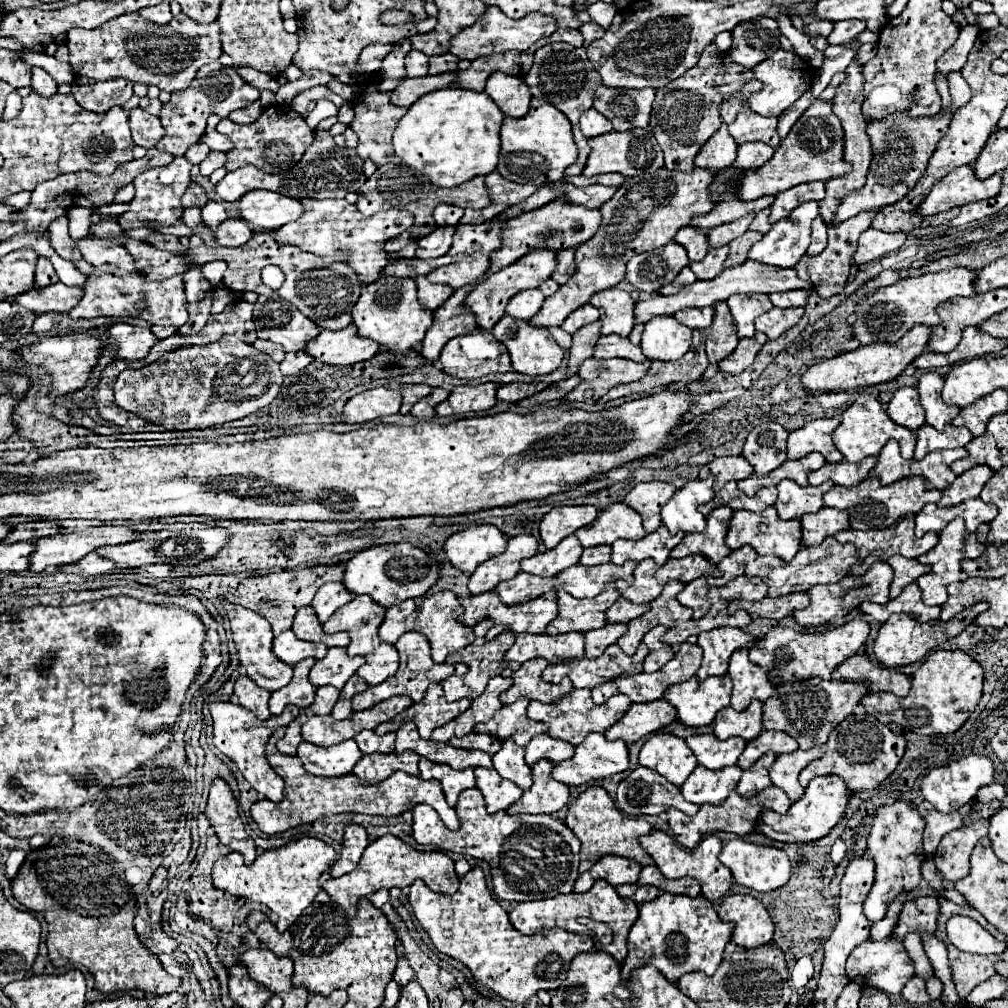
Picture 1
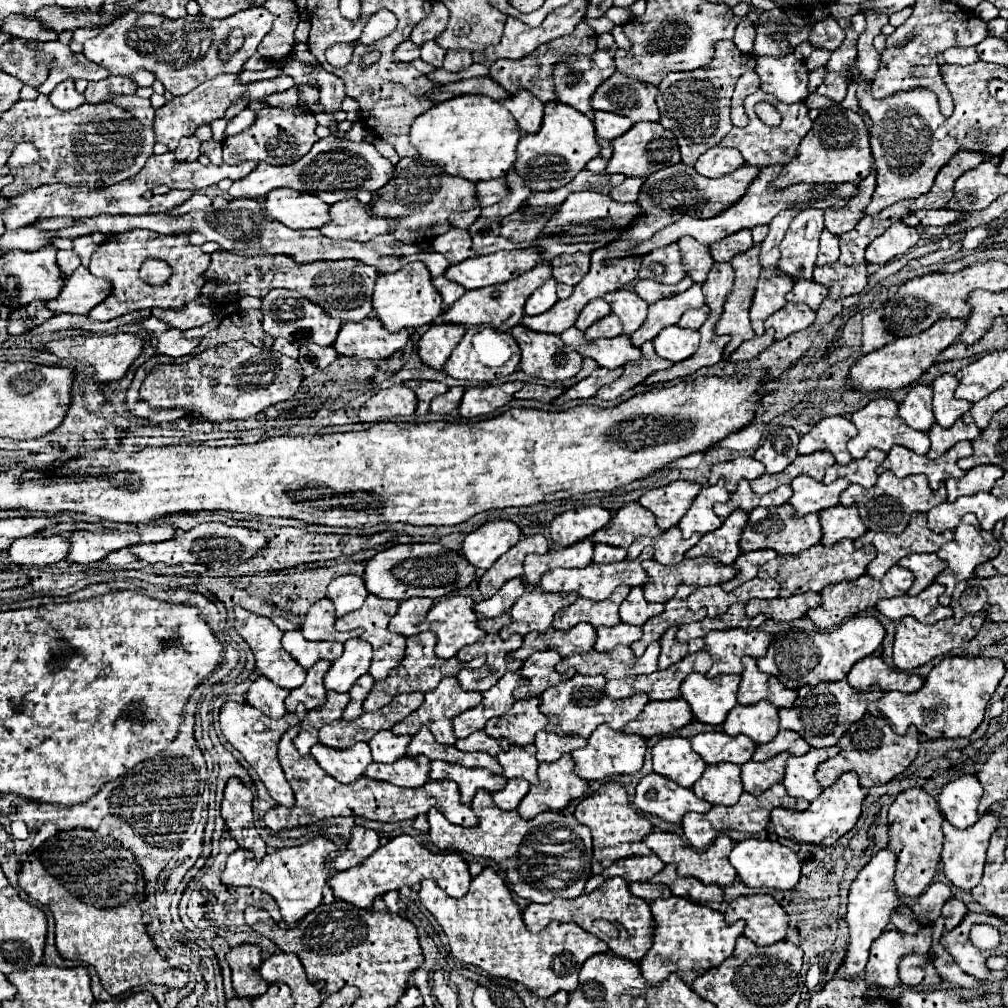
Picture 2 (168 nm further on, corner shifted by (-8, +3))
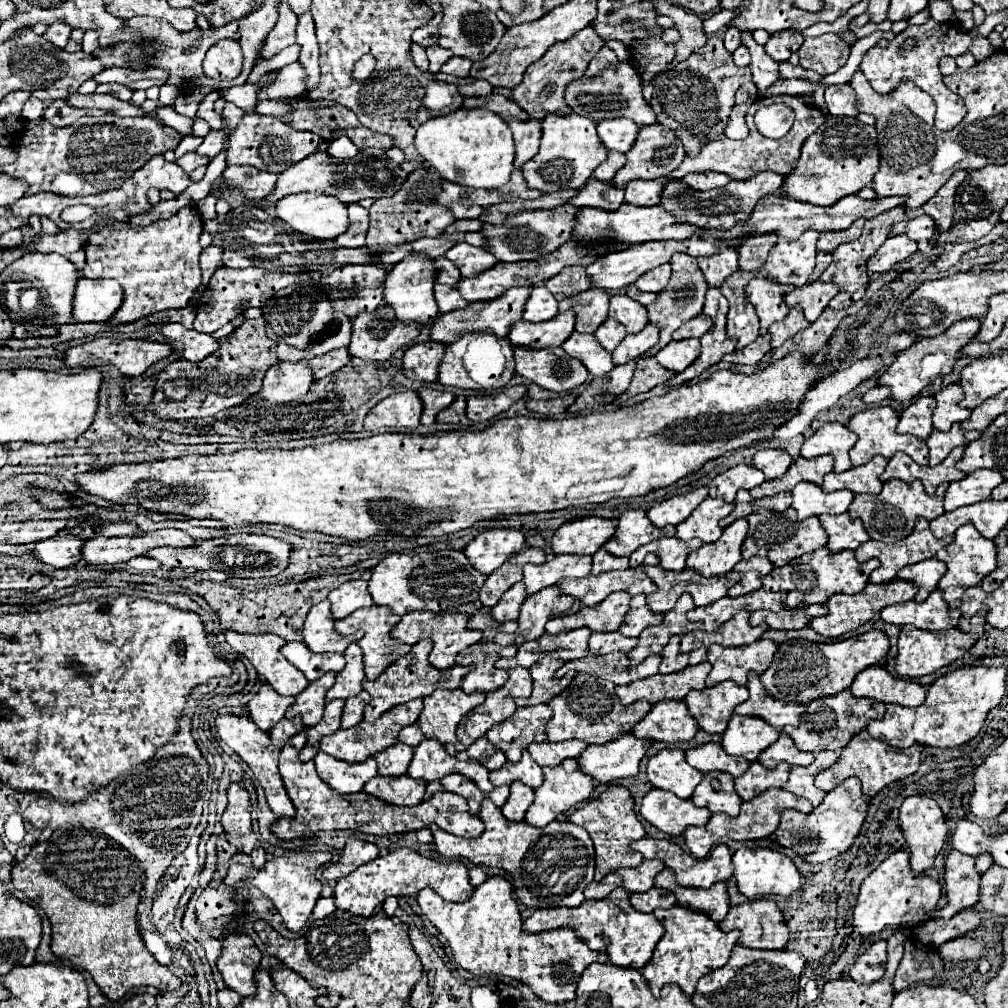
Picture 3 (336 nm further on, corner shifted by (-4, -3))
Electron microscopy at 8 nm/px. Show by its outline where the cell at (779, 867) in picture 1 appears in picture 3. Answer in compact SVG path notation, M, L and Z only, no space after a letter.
M739 848L733 854L733 866L735 866L735 880L739 886L739 892L747 896L749 900L763 898L769 894L781 894L789 896L799 888L799 870L793 864L793 860L785 854L779 854L771 848Z

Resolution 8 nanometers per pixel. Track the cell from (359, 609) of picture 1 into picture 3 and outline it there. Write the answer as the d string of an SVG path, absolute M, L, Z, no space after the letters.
M369 606L369 608L359 608L359 610L355 610L351 616L347 616L347 618L343 618L343 620L337 620L337 622L335 622L335 632L343 634L343 636L353 634L355 630L363 630L363 632L365 632L365 636L363 636L357 644L359 644L359 648L363 650L365 674L367 674L369 680L377 680L379 674L381 674L387 666L391 666L393 662L397 662L401 656L405 656L405 654L411 650L411 646L407 646L407 644L403 644L403 642L399 642L399 640L393 640L393 638L389 636L391 628L393 628L399 620L401 620L399 616L395 616L391 610L387 610L387 608L383 608L383 606Z

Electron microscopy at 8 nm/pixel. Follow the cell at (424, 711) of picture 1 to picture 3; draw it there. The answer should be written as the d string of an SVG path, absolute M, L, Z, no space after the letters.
M455 688L455 690L435 690L435 694L427 696L425 698L425 706L421 710L421 716L419 716L419 722L411 724L411 726L405 726L401 732L399 732L399 740L407 746L417 746L423 738L435 738L439 740L445 750L453 756L457 752L461 752L465 746L457 740L455 736L455 728L457 724L461 722L461 718L465 714L469 714L475 706L479 706L481 702L485 700L485 694L483 692L475 692L475 694L465 694L461 688Z

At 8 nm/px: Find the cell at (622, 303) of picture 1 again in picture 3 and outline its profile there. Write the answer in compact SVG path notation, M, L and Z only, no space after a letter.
M615 294L611 296L609 302L609 318L621 322L629 334L641 332L647 326L647 308L641 306L639 302L631 300L625 294Z

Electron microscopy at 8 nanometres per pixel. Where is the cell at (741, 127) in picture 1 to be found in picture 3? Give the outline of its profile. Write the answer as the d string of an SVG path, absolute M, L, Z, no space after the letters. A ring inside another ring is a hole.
M775 96L775 98L759 98L755 100L751 106L749 106L749 112L747 112L747 126L749 126L749 136L745 140L729 140L729 138L717 138L709 144L703 146L703 150L699 152L699 156L695 158L689 158L685 156L683 164L673 170L667 180L681 180L685 174L691 174L691 172L725 172L727 176L735 178L735 180L745 180L745 178L751 178L753 174L757 172L763 172L763 170L771 170L771 172L777 172L777 174L783 174L787 176L795 166L797 166L797 160L799 160L799 154L801 154L801 146L803 142L825 122L825 116L815 108L815 106L807 106L803 104L799 98L793 98L793 96ZM761 104L787 104L793 112L795 112L795 122L791 126L791 130L787 132L785 138L779 138L779 140L771 140L771 138L765 138L757 132L755 124L753 124L753 114L761 108Z

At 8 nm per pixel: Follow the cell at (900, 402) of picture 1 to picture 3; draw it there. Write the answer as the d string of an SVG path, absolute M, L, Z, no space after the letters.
M919 396L909 408L903 410L903 414L899 418L897 432L913 434L913 436L919 436L925 440L933 432L933 424L931 424L933 408L935 408L933 396Z

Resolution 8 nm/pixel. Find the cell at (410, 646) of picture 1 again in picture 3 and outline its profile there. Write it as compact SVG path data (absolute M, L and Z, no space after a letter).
M421 640L421 642L413 644L411 652L405 654L403 658L399 658L395 664L391 664L377 680L363 682L363 688L371 694L371 702L365 706L365 720L367 722L375 722L383 712L387 712L389 708L393 708L397 704L409 702L413 698L425 698L437 688L459 688L461 686L461 678L469 672L469 668L451 666L447 670L439 670L439 668L431 666L427 660L431 648L433 648L431 640Z

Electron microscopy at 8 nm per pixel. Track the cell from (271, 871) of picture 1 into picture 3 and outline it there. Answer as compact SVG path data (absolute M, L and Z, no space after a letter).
M237 852L231 858L231 866L229 872L225 876L225 884L231 886L235 882L249 882L251 886L259 888L277 908L277 912L281 914L287 930L291 932L299 932L303 928L303 924L307 922L307 918L313 912L315 902L321 896L321 882L317 880L315 872L319 866L323 866L325 862L325 854L323 852L295 852L291 856L283 856L283 858L273 858L269 862L265 862L263 868L253 868L249 864L249 856Z

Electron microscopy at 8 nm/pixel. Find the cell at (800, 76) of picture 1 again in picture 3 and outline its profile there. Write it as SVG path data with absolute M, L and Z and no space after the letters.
M741 32L741 40L743 44L747 44L749 52L751 52L751 72L753 72L753 82L757 84L759 92L765 92L769 86L773 86L777 80L781 80L779 76L779 62L775 62L771 56L765 54L763 46L759 46L751 32Z

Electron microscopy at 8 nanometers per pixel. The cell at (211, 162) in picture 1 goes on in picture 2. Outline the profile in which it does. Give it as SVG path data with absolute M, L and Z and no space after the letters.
M207 140L201 144L201 154L205 154L213 164L221 164L223 158L221 158L221 142L215 142L215 140Z

